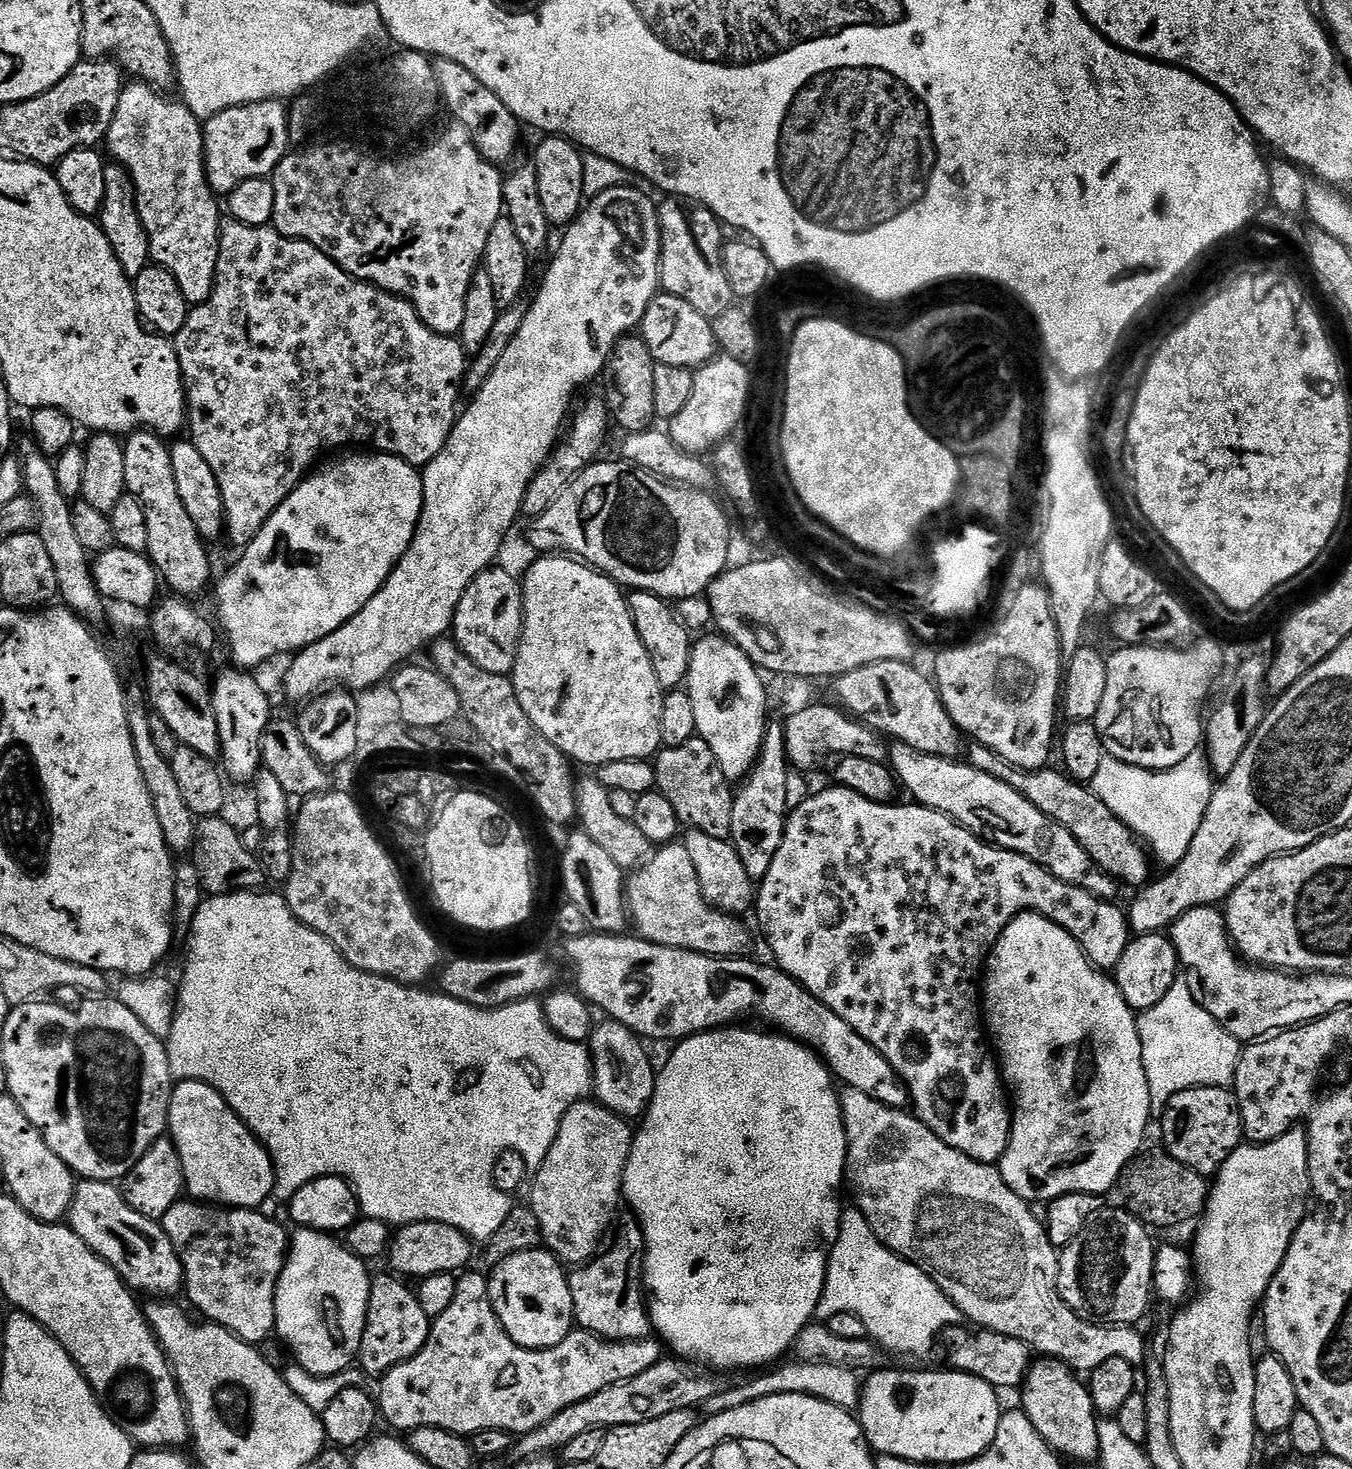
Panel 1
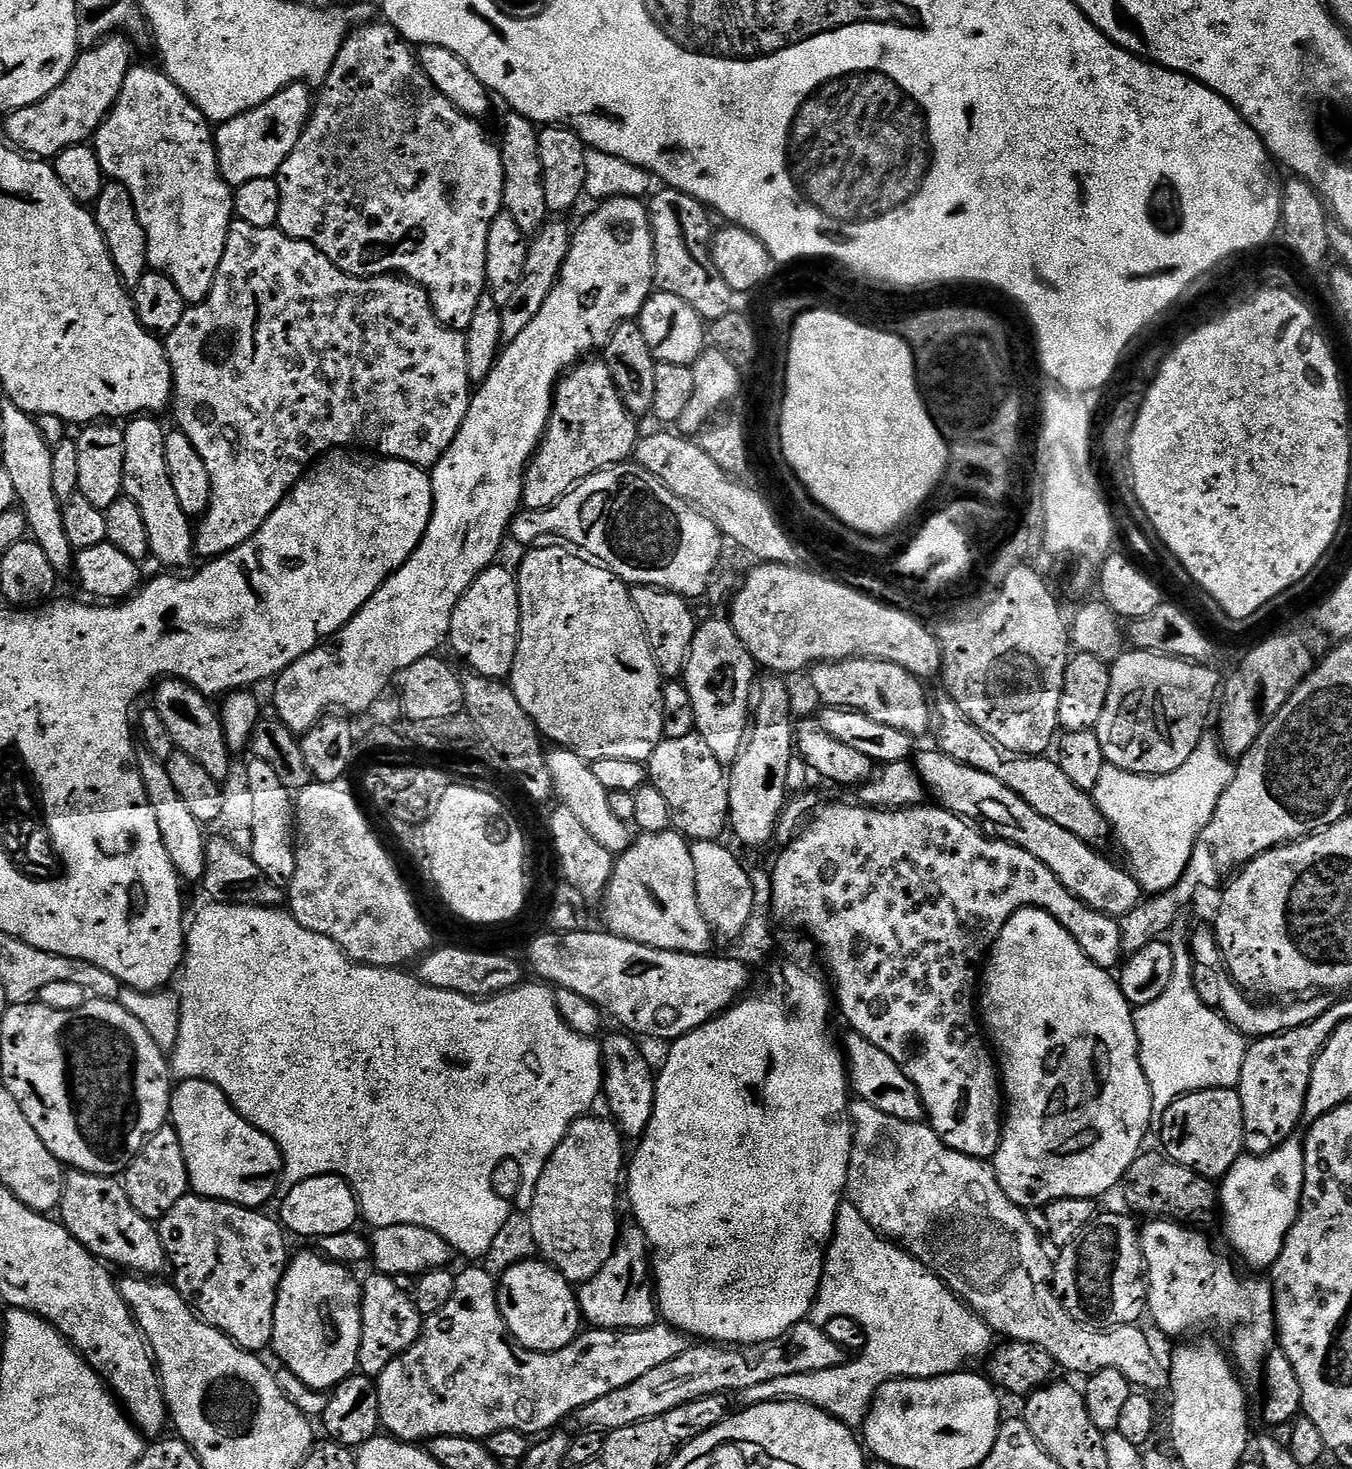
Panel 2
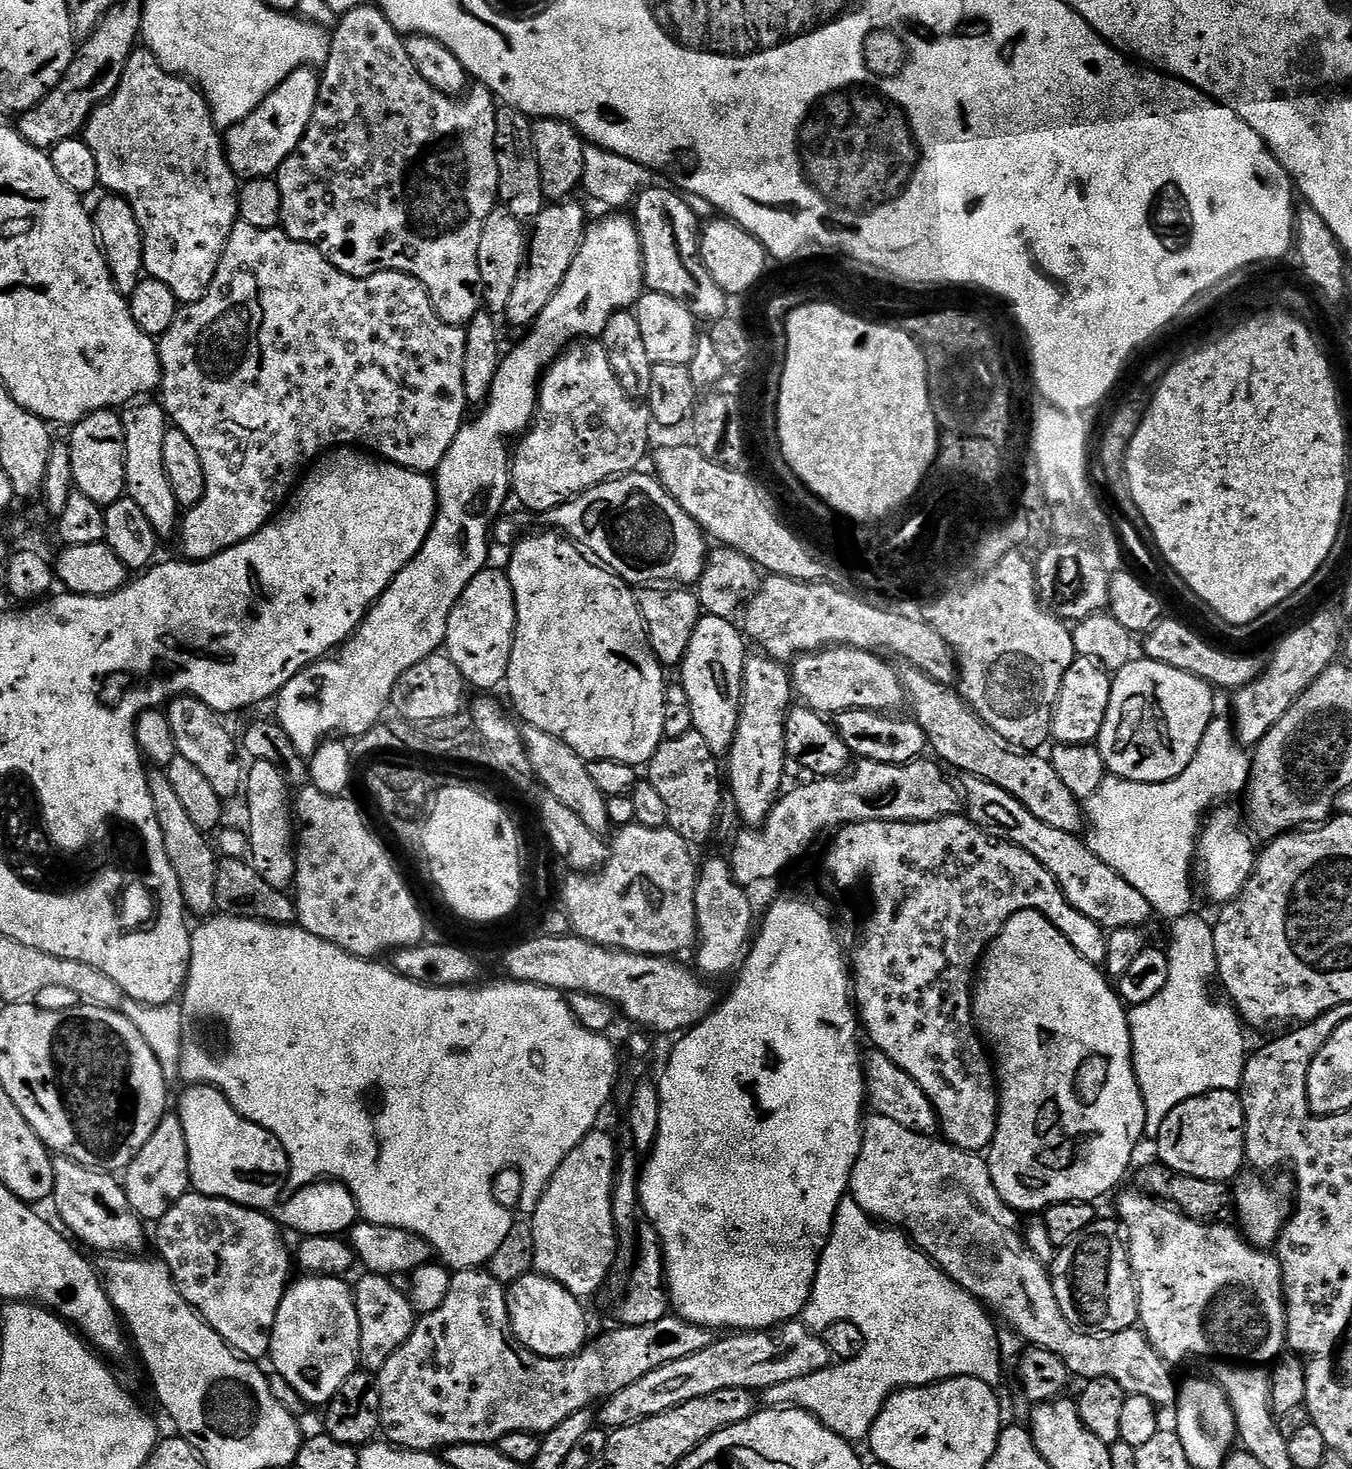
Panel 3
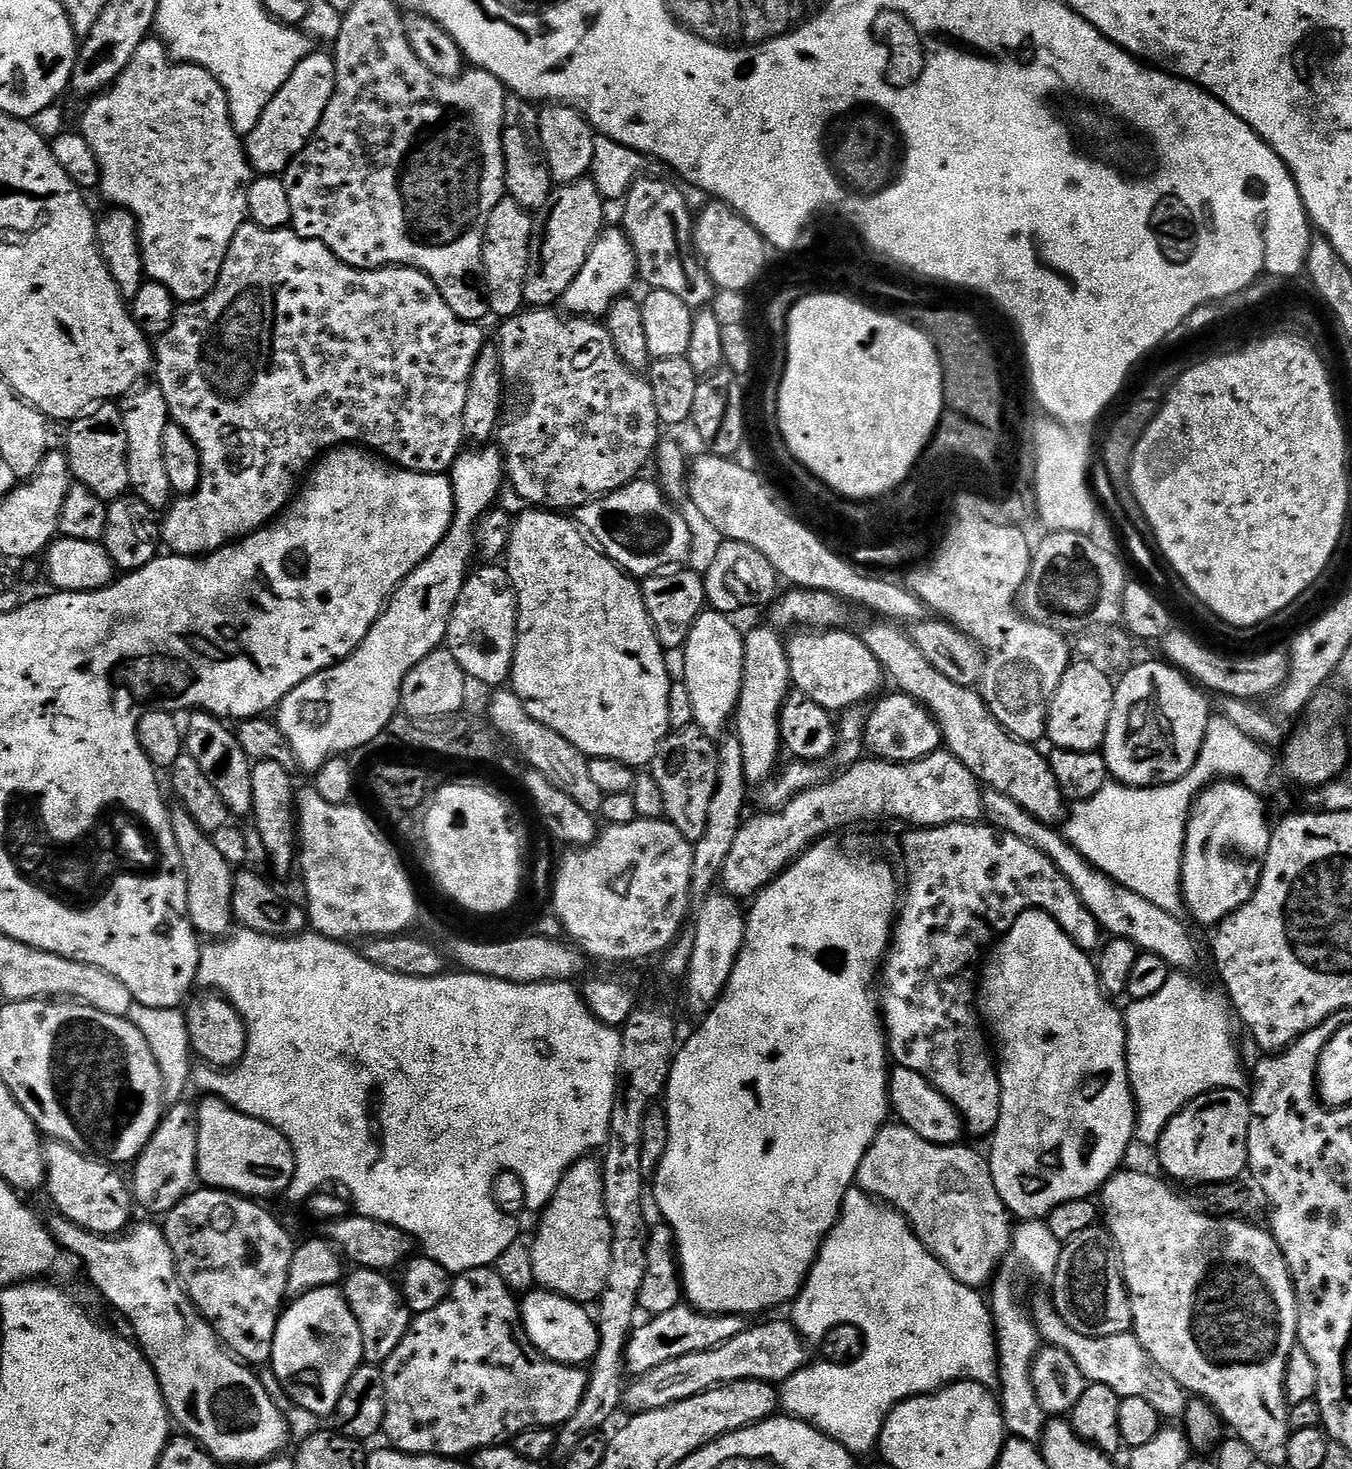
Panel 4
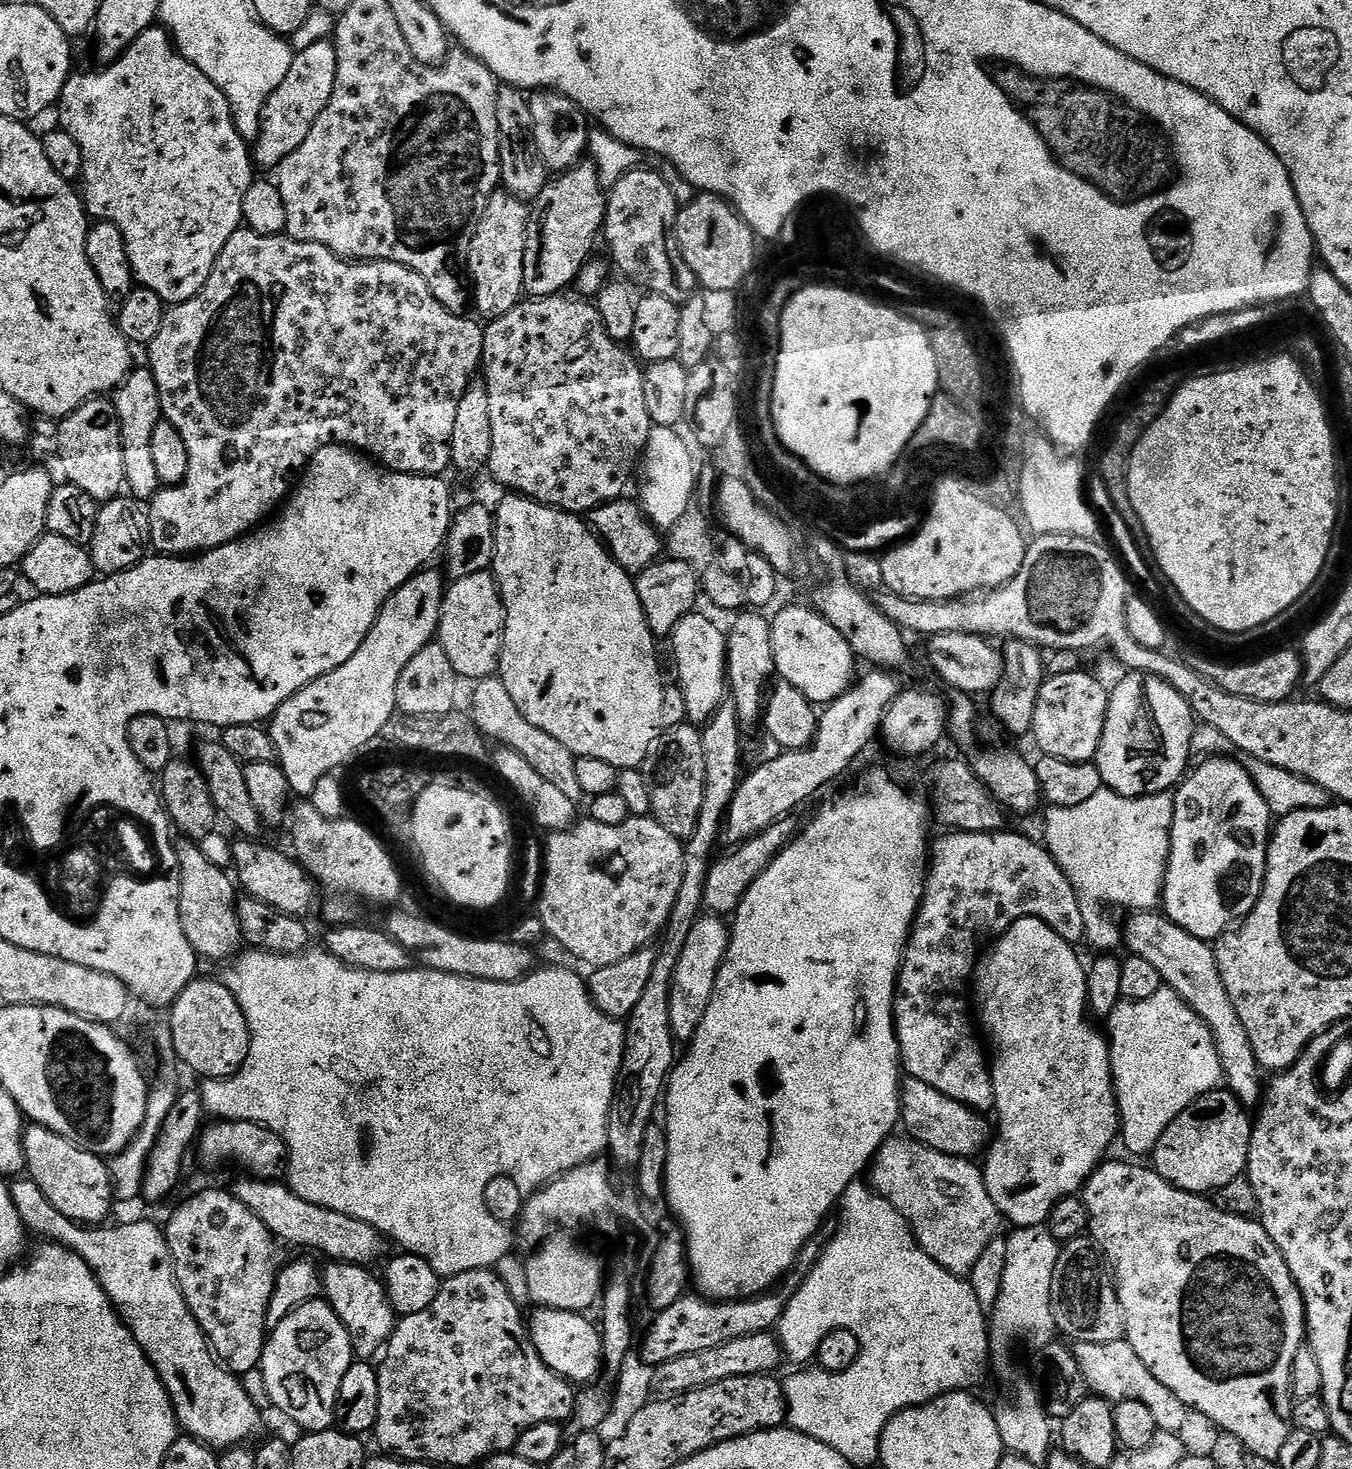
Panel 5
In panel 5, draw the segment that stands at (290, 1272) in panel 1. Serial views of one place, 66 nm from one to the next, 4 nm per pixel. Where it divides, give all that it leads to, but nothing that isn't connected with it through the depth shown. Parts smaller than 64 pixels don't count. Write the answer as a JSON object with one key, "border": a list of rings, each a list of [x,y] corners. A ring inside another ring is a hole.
{"border":[[[317,1298],[298,1306],[280,1324],[271,1329],[264,1345],[262,1367],[266,1378],[266,1390],[270,1390],[272,1408],[282,1415],[289,1416],[305,1433],[326,1432],[335,1425],[336,1403],[342,1386],[342,1378],[346,1378],[346,1370],[354,1363],[354,1353],[350,1334],[346,1326],[338,1318],[327,1299]]]}

